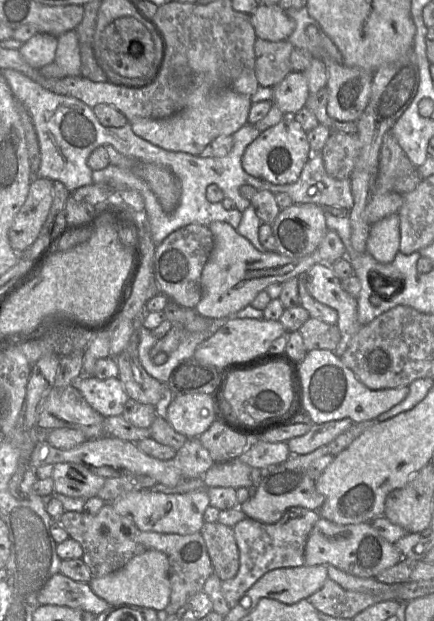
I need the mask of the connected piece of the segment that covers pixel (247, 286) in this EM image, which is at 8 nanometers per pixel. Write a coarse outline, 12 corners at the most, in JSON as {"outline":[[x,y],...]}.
{"outline":[[227,222],[208,227],[203,317],[229,318],[268,285],[322,262],[260,252]]}

